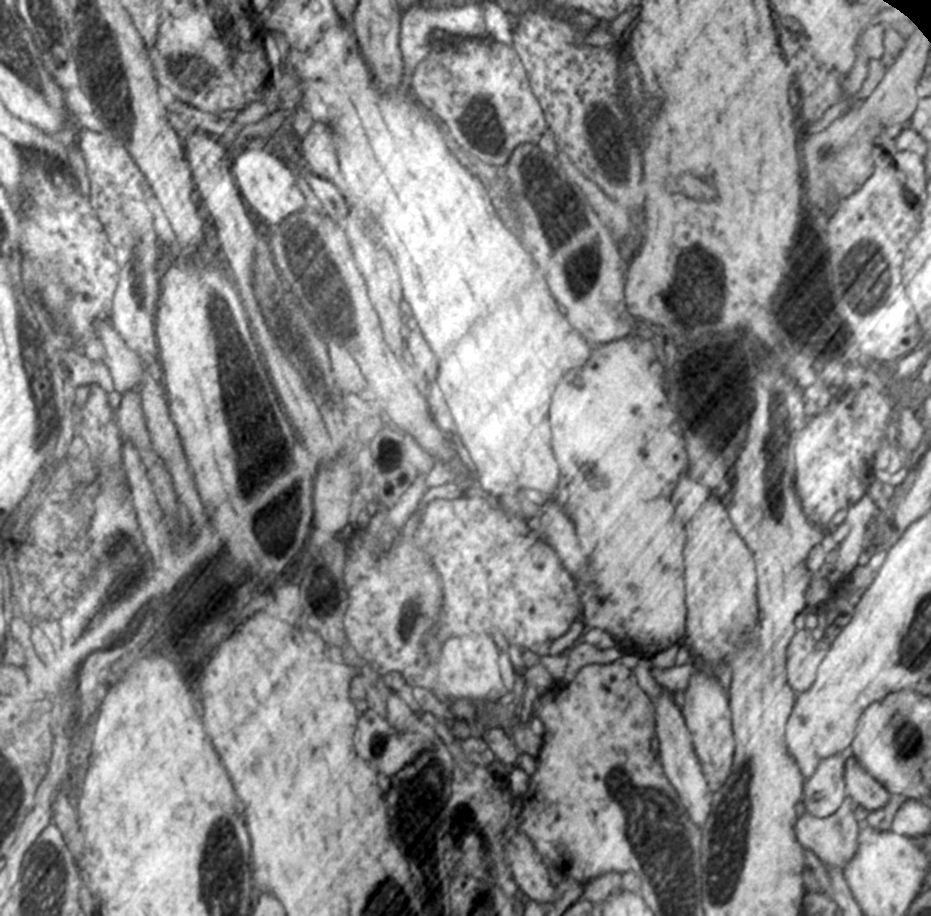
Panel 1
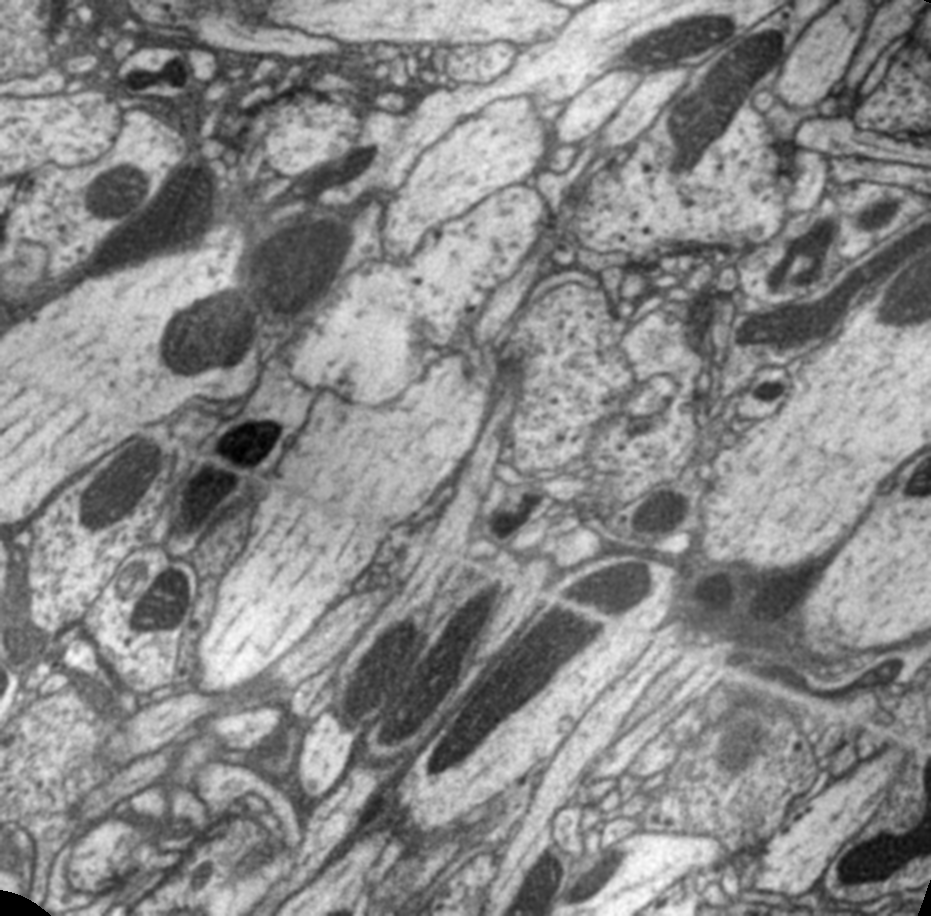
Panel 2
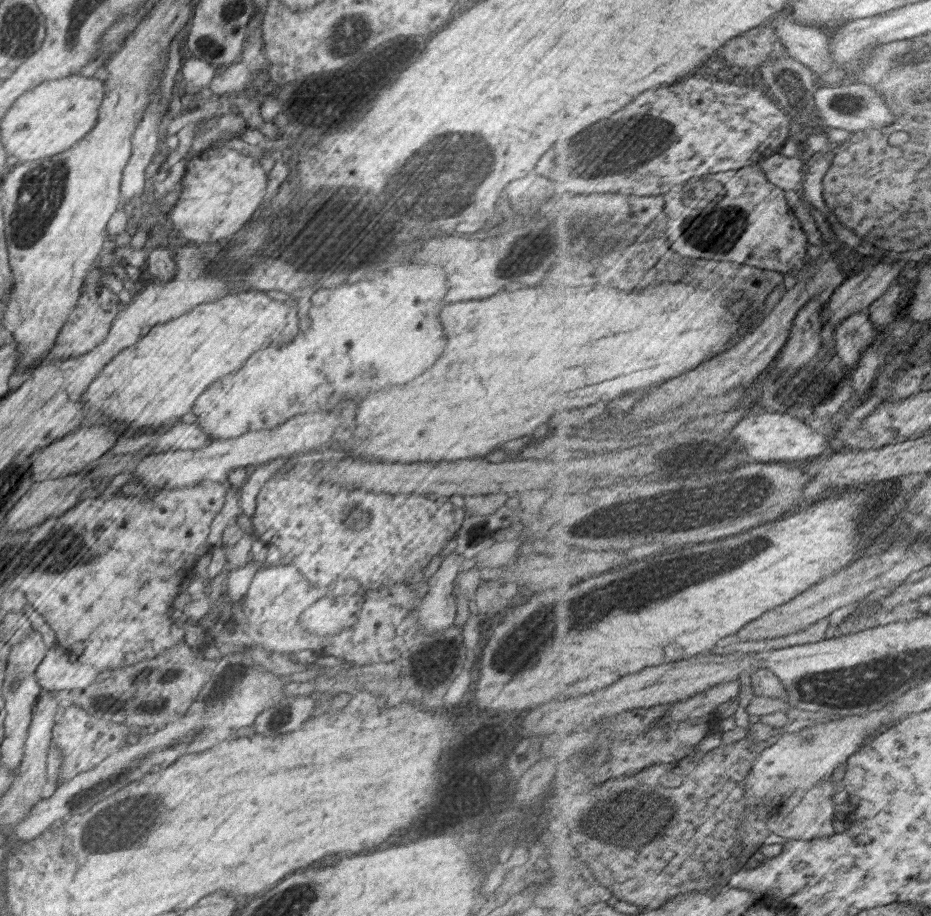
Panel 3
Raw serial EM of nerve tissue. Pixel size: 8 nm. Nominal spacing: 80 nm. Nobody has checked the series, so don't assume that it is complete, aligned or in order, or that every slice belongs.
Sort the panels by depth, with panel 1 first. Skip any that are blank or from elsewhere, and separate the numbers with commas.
1, 2, 3

